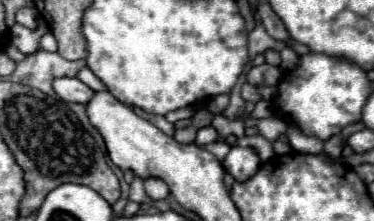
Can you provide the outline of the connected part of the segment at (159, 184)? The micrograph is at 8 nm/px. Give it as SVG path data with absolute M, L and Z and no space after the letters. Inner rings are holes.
M148 178L148 180L144 180L144 188L146 188L146 194L152 200L164 200L164 198L170 196L168 186L160 178Z

